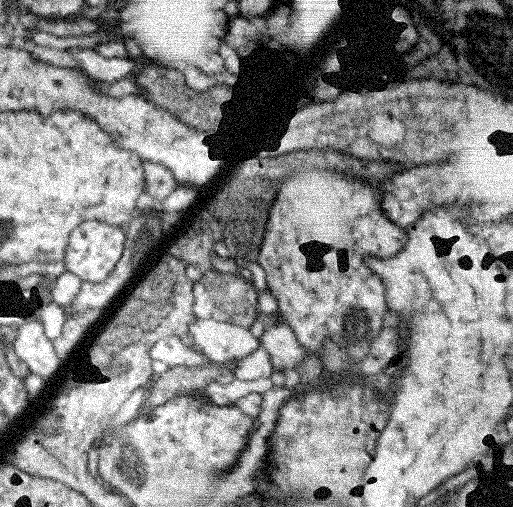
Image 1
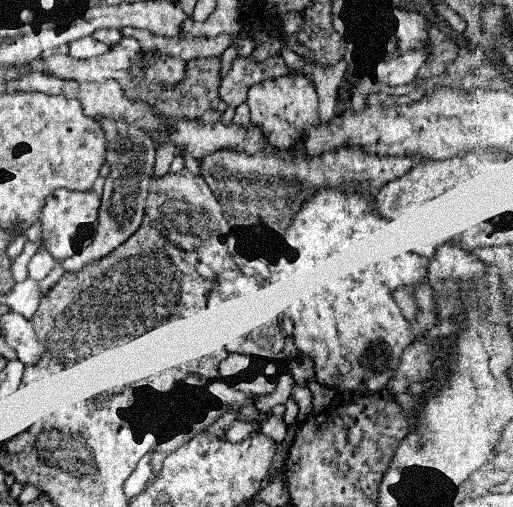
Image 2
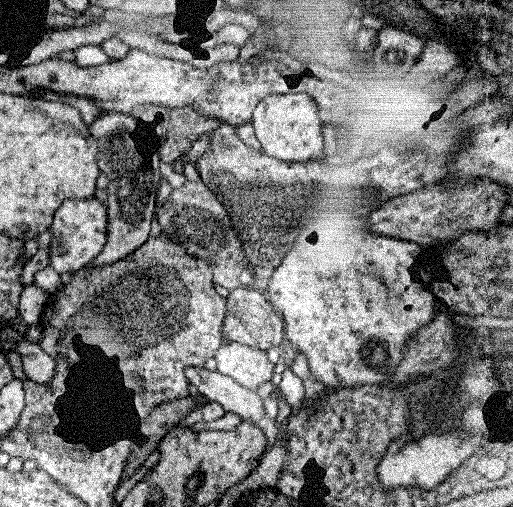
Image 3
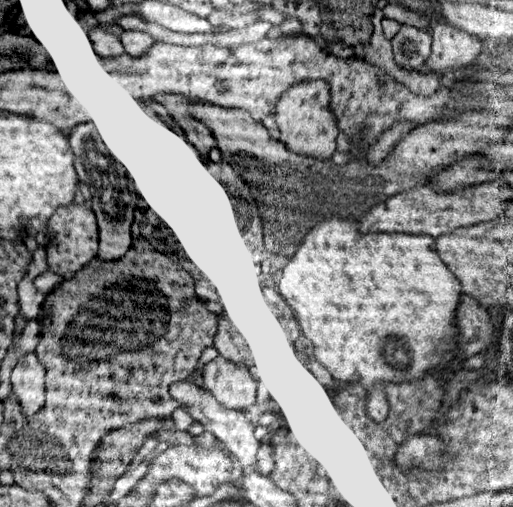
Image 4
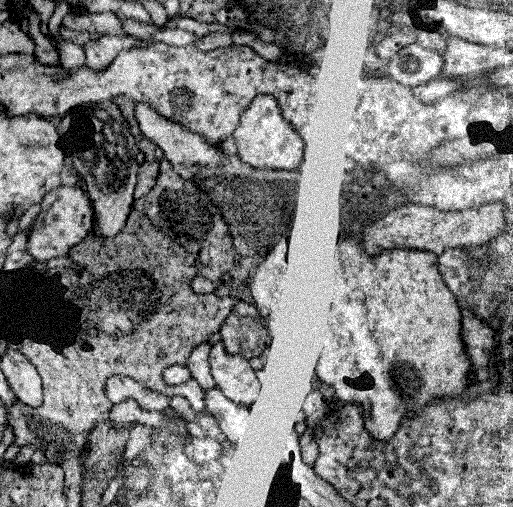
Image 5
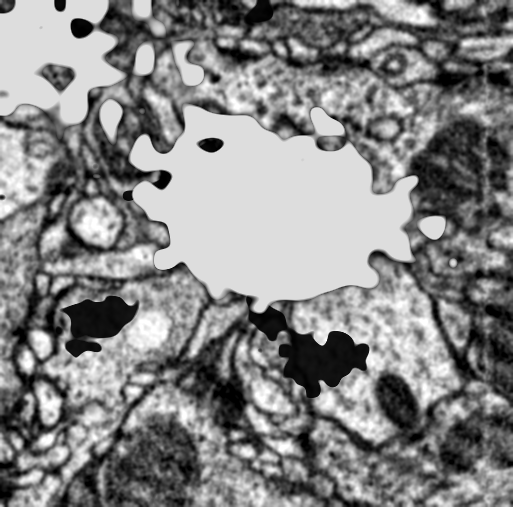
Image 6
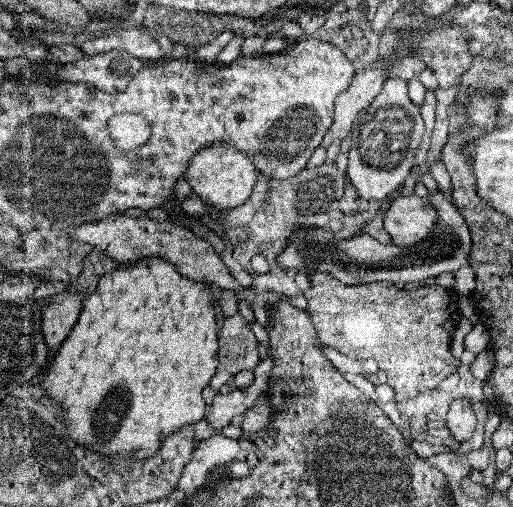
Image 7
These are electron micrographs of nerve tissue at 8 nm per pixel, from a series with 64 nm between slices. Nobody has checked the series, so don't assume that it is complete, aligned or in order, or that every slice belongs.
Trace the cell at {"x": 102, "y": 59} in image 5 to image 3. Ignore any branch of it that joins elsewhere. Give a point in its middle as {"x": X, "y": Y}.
{"x": 117, "y": 51}

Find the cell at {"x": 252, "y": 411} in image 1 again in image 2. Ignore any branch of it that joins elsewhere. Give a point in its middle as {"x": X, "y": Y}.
{"x": 275, "y": 428}

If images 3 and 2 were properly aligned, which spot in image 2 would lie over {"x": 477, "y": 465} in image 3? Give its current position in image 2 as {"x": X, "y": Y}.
{"x": 481, "y": 472}

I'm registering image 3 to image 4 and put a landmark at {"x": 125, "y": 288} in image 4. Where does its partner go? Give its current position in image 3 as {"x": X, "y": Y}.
{"x": 137, "y": 281}

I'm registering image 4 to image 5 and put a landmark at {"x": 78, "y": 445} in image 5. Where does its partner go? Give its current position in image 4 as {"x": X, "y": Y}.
{"x": 64, "y": 464}

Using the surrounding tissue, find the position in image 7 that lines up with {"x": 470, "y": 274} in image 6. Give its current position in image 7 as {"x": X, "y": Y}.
{"x": 42, "y": 274}

